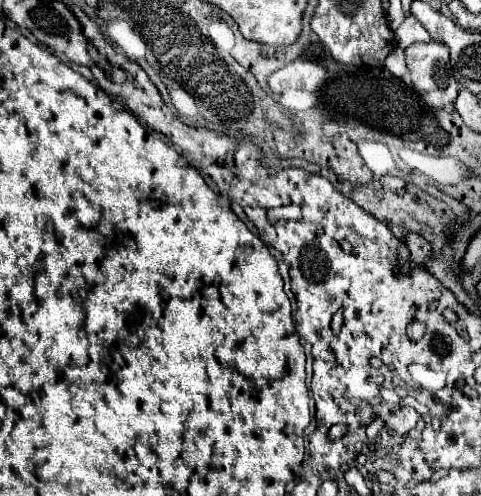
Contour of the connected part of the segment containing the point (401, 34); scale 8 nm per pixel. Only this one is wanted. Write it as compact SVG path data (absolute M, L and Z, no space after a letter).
M406 17L404 23L394 31L394 35L396 35L398 47L402 47L402 49L406 49L418 41L430 41L430 35L426 33L426 29L412 17Z

